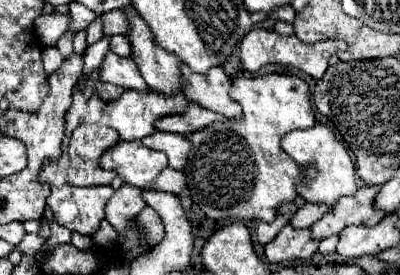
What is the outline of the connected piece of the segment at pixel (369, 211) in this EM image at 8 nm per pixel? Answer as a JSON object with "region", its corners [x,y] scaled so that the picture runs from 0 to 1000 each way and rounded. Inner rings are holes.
{"region":[[[908,676],[893,684],[888,705],[848,720],[843,742],[778,829],[783,865],[808,873],[828,851],[848,851],[858,829],[878,815],[933,822],[948,800],[958,800],[958,764],[938,756],[938,713],[948,691],[953,676]]]}

